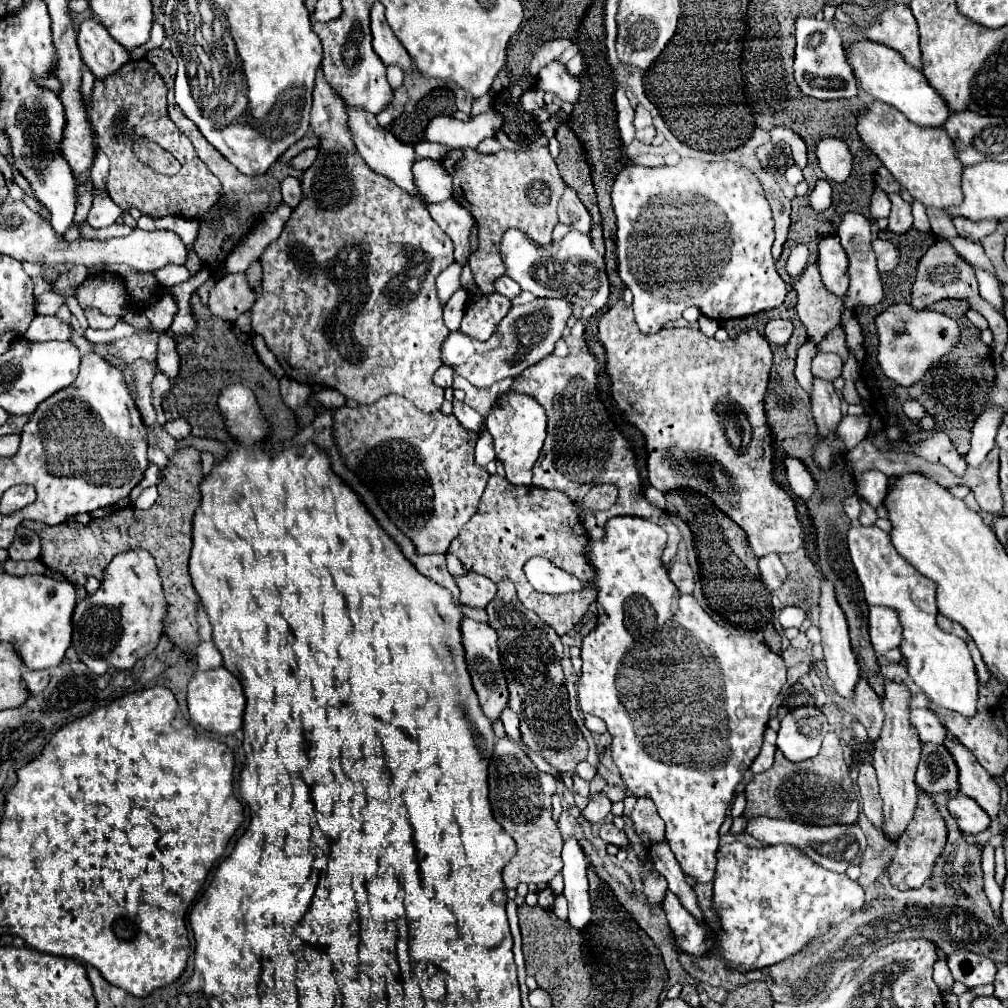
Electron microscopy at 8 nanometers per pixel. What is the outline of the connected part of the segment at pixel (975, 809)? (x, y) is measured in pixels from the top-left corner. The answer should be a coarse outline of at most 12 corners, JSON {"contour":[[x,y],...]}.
{"contour":[[964,793],[948,799],[958,829],[978,835],[990,823],[988,813]]}

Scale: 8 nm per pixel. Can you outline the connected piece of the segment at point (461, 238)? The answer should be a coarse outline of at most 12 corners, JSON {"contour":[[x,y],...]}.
{"contour":[[454,198],[428,205],[454,245],[454,259],[470,257],[472,215]]}

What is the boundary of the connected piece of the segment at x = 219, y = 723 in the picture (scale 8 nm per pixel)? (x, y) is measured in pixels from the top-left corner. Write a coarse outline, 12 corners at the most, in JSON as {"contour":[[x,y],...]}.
{"contour":[[224,667],[196,673],[188,711],[218,735],[242,729],[246,697]]}

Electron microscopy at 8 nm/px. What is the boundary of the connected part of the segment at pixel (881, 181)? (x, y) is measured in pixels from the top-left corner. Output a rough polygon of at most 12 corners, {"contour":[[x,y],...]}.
{"contour":[[878,169],[876,185],[884,193],[900,193],[900,185],[888,173],[888,169]]}

